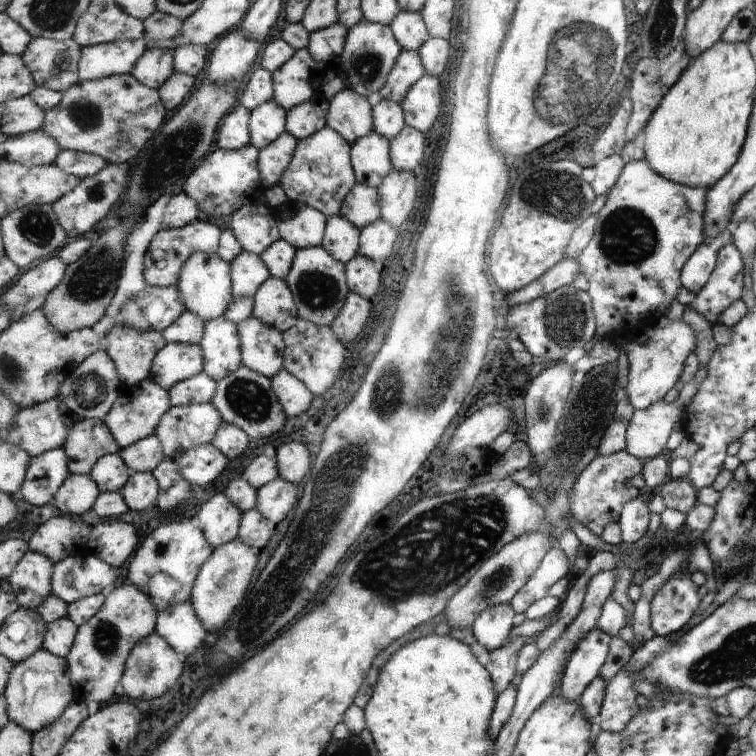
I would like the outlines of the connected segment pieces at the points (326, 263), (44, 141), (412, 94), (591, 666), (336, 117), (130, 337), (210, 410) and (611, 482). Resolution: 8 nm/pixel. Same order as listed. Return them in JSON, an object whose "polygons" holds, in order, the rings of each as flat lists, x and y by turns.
{"polygons":[[[321,245,297,249,292,268,284,280,292,293,300,320,309,320,329,327,341,312,350,291,346,280,345,264,338,262]],[[42,129,36,131,36,134,22,136,22,146,12,144,12,156,8,156,8,160,29,167,51,165,57,162,63,150,58,139]],[[425,75,418,80,404,97,401,106,404,110,405,124,428,132,440,114,440,80,432,75]],[[597,626,583,636,563,668,560,695,578,702,587,684,601,674,610,641,611,636]],[[344,88,329,102,328,126,353,146,356,141,374,132,372,104,372,99,359,95,357,91]],[[122,325,111,329,105,340,105,347,116,361,122,382,132,387,153,378,157,356,167,345,162,331,142,332]],[[212,403,173,407,157,430,168,459,179,459,194,446,211,443,220,428,221,413]],[[626,449,609,455,597,454,574,483,569,498,571,514,592,534,601,536,608,523,618,520,624,504,638,498,640,492,630,484,630,480,640,474,642,469,642,460,632,456]]]}

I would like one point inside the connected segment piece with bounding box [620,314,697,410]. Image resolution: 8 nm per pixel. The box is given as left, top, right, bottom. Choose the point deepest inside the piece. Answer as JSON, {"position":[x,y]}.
{"position":[654,366]}

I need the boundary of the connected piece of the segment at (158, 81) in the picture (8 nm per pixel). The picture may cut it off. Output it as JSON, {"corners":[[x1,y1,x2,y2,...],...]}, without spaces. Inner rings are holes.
{"corners":[[151,46,133,74,146,86,161,90,177,71,174,49]]}

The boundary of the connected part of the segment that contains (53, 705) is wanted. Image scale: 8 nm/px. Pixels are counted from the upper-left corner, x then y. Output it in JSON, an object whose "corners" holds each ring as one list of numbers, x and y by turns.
{"corners":[[46,648,14,667,6,696,11,720,34,734,58,722,74,700,79,698,73,686,68,658,55,655]]}

